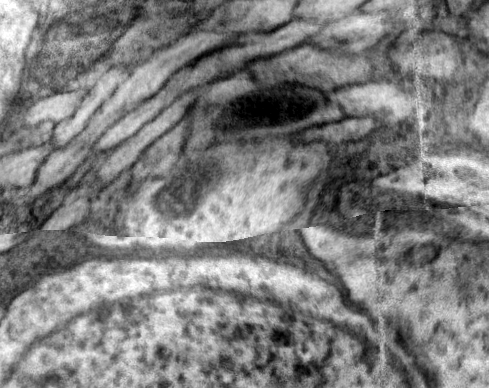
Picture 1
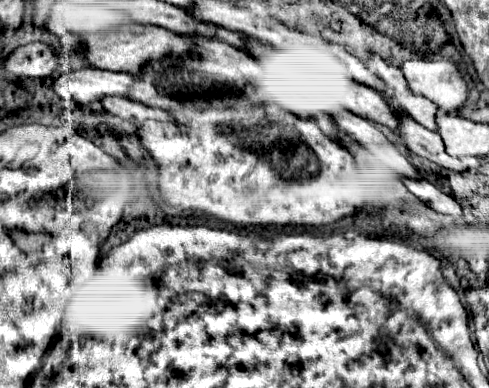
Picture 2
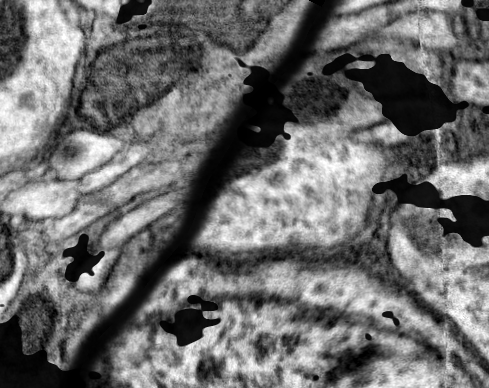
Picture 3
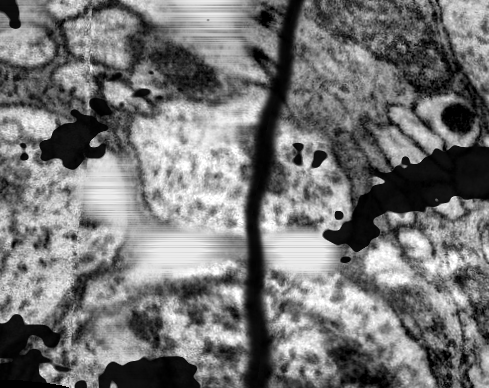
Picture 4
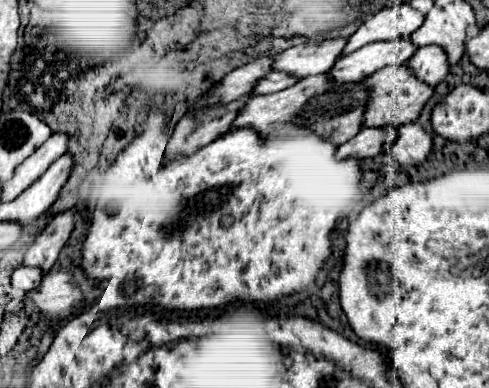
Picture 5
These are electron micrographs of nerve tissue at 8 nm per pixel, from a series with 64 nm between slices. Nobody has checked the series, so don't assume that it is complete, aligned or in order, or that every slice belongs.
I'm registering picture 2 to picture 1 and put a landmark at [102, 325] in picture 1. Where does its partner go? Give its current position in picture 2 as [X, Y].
[346, 297]

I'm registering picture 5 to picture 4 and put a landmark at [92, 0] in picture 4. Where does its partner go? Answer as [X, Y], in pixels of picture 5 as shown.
[393, 67]

